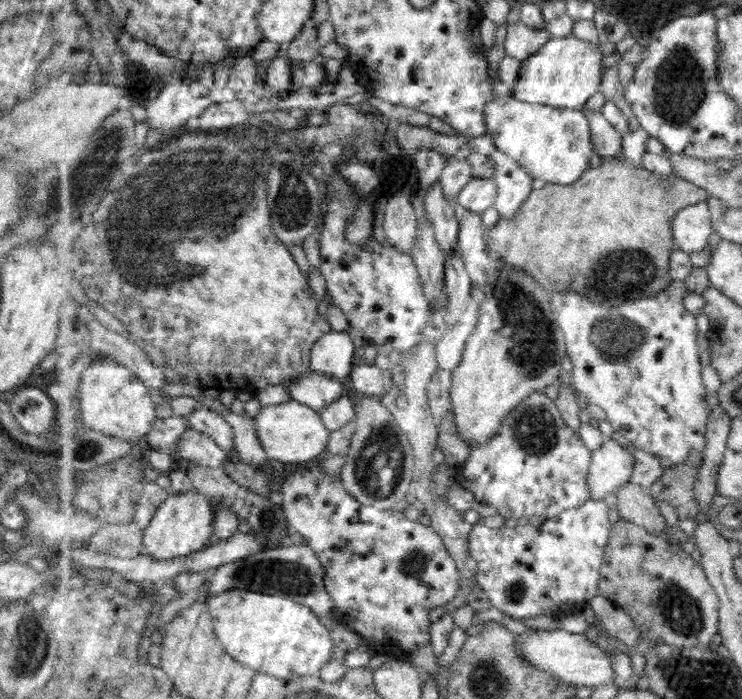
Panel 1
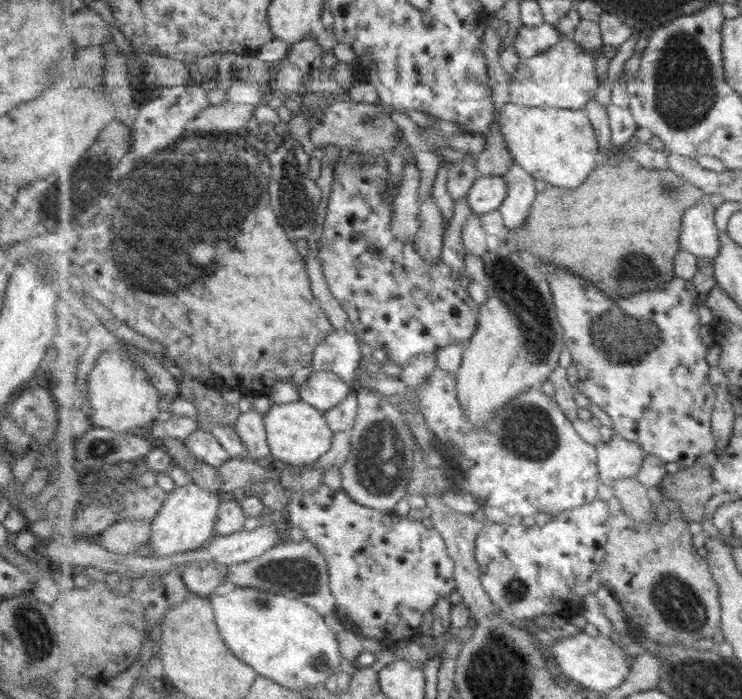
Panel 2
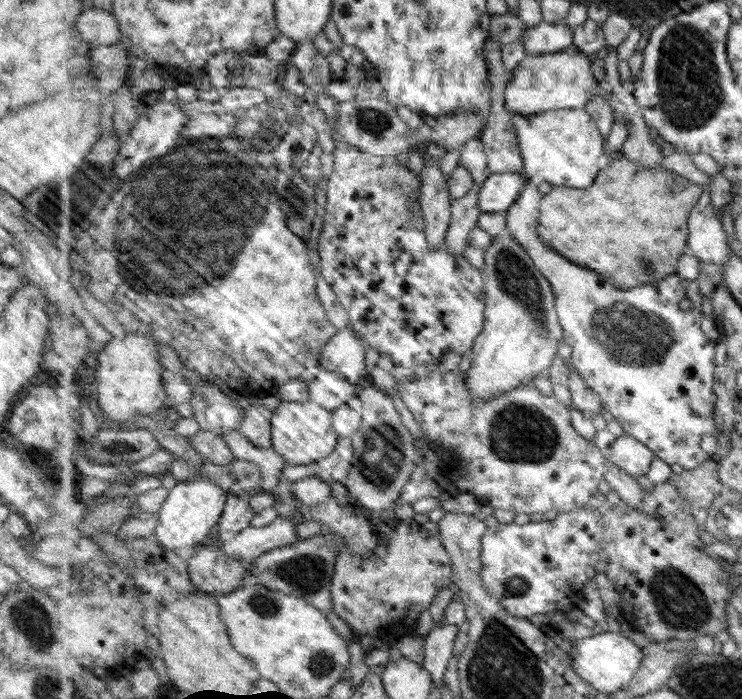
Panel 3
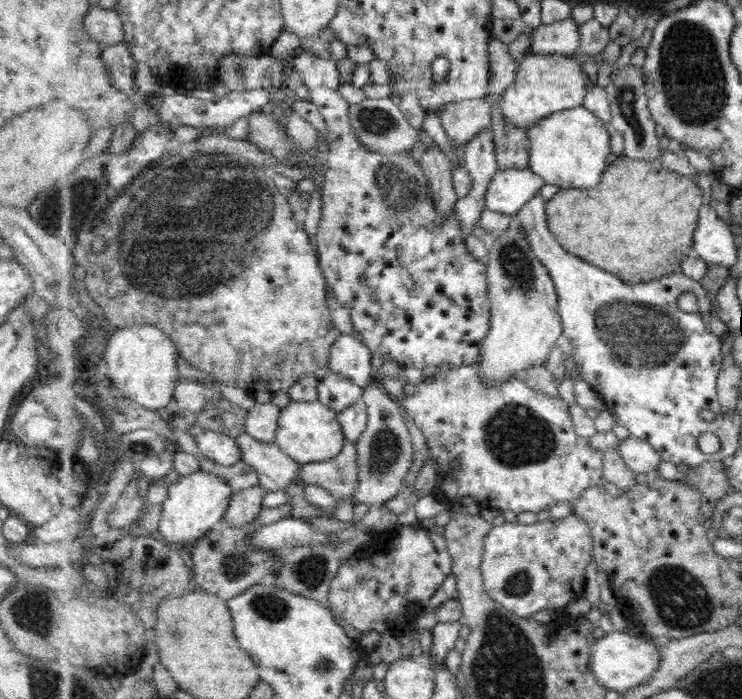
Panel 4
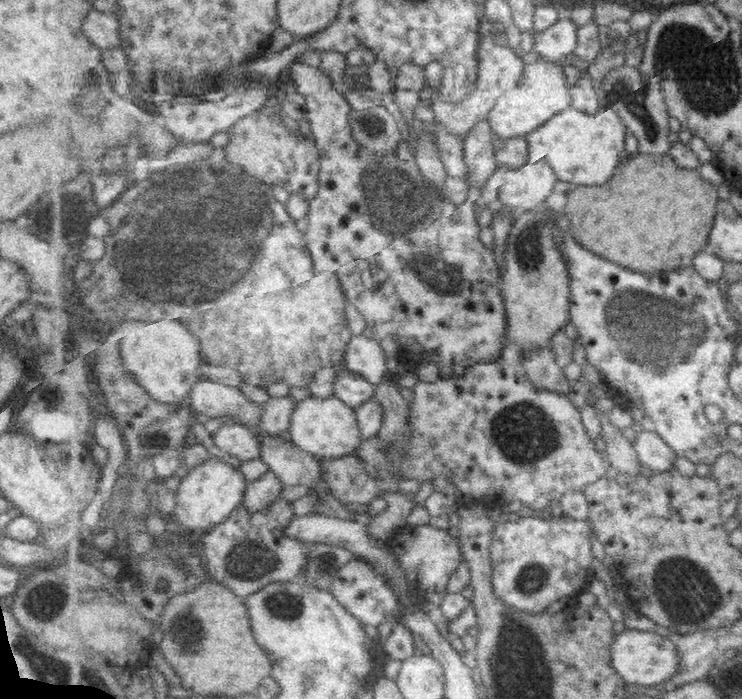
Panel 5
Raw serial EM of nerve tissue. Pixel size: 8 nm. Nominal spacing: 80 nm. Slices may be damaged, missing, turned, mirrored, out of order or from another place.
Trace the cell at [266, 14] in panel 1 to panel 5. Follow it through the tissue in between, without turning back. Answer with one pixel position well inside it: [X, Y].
[311, 3]

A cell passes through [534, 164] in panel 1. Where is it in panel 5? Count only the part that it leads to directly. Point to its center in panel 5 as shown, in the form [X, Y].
[587, 146]

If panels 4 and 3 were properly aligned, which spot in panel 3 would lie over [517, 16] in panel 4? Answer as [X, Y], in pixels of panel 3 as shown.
[517, 16]

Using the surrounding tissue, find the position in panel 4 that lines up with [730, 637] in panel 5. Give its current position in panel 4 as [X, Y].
[721, 641]

